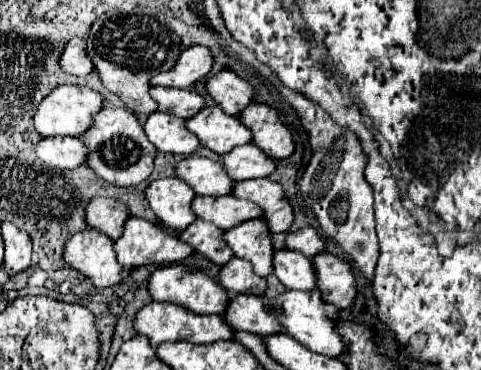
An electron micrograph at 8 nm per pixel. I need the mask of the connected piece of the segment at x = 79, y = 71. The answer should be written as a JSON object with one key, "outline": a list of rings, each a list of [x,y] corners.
{"outline":[[[72,39],[66,43],[66,49],[60,55],[60,67],[70,75],[88,75],[92,71],[92,61],[86,55],[84,43],[80,39]]]}

